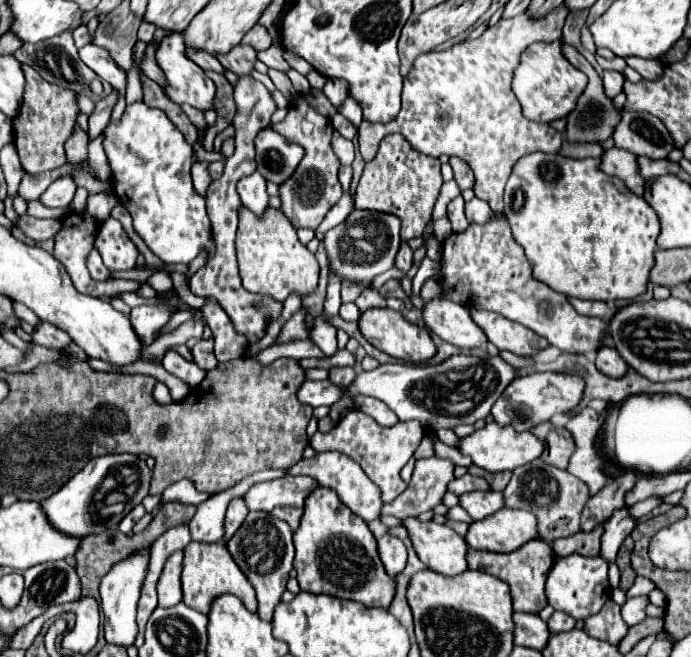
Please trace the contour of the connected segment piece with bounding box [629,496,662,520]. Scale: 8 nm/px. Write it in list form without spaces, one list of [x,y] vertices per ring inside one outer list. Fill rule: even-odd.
[[[651,497],[645,501],[638,502],[635,505],[629,507],[629,514],[635,519],[640,519],[642,516],[649,514],[652,509],[662,504],[662,498]]]

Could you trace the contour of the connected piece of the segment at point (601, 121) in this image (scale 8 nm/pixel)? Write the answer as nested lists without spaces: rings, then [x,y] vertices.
[[[567,43],[561,45],[561,51],[563,51],[563,55],[567,57],[567,61],[569,61],[573,67],[577,67],[579,71],[583,71],[583,73],[589,77],[587,89],[585,89],[583,95],[579,97],[577,107],[575,107],[575,109],[569,113],[569,117],[567,117],[567,133],[565,133],[567,139],[573,141],[573,143],[583,143],[583,141],[591,143],[591,141],[609,139],[609,137],[613,135],[615,125],[619,123],[621,111],[613,109],[611,99],[605,97],[605,93],[603,93],[603,81],[601,81],[601,77],[595,73],[595,69],[589,65],[589,61],[587,61],[575,47],[571,47],[571,45],[567,45]]]

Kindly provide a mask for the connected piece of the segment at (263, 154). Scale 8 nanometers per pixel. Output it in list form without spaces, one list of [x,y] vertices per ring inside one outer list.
[[[263,129],[255,137],[257,149],[257,171],[265,181],[283,185],[297,169],[303,159],[303,147],[283,139],[273,129]]]

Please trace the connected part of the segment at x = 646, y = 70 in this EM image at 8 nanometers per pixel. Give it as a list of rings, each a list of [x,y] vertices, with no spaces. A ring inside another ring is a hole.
[[[627,57],[627,65],[633,67],[643,79],[659,79],[659,75],[663,73],[663,65],[657,59]]]

